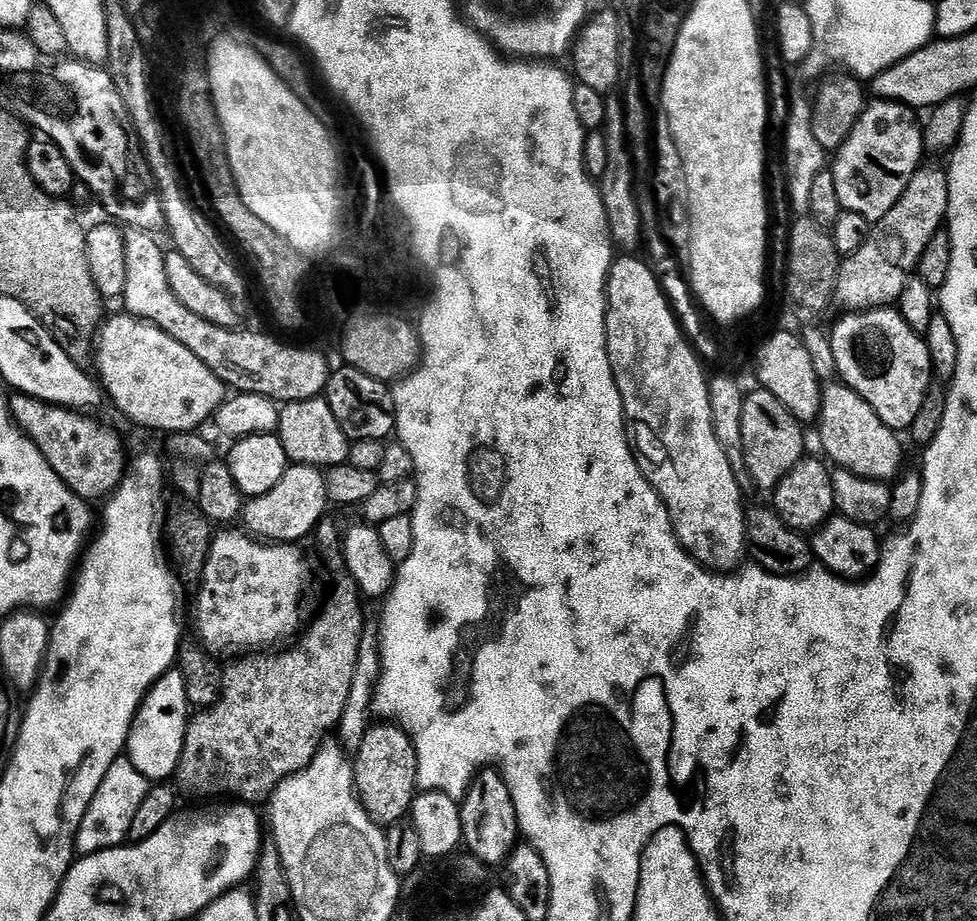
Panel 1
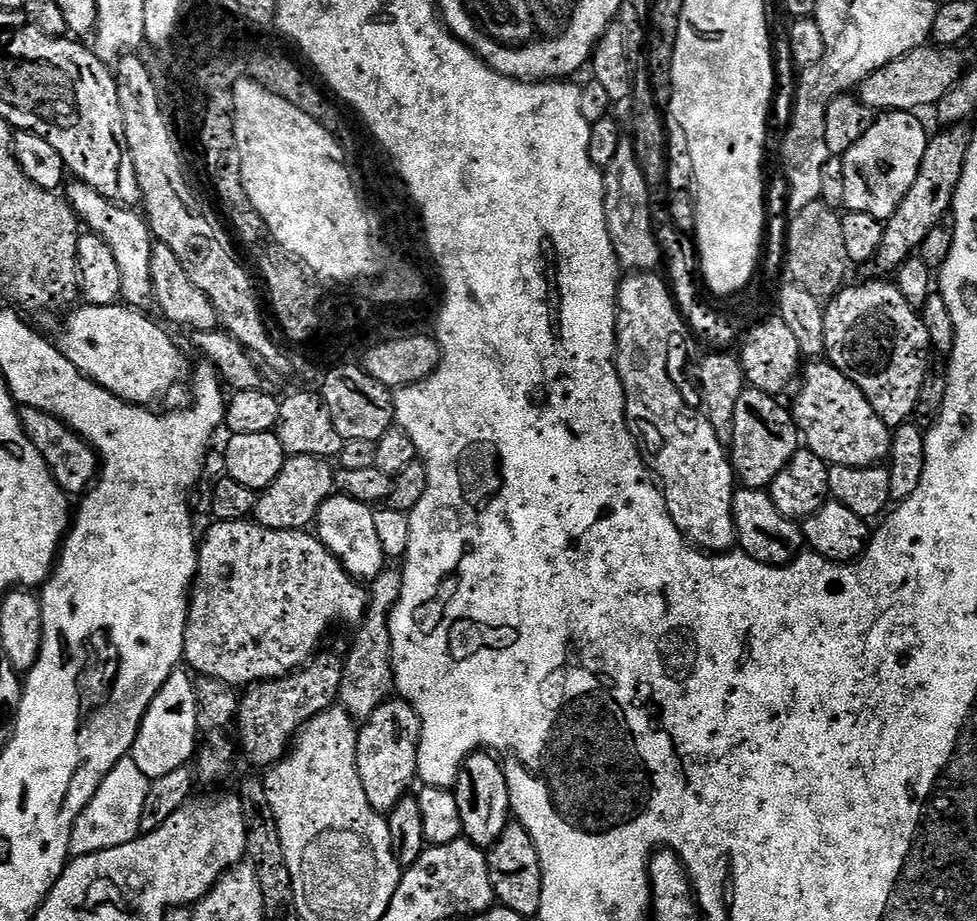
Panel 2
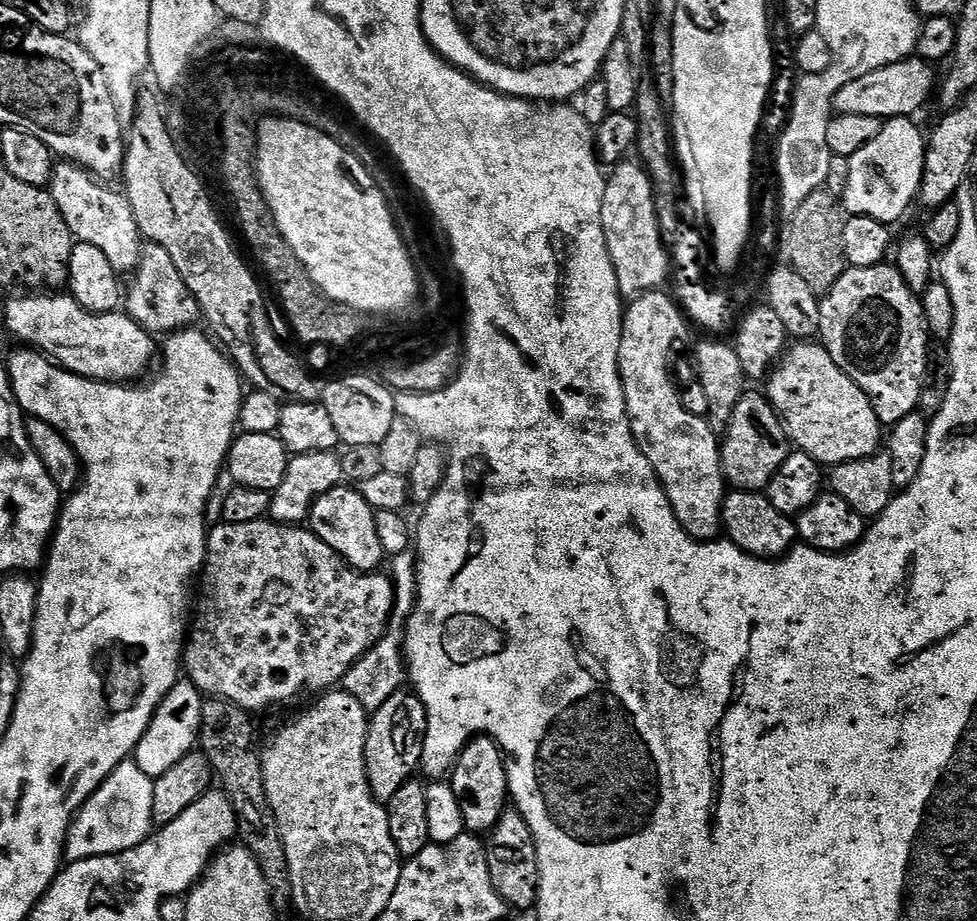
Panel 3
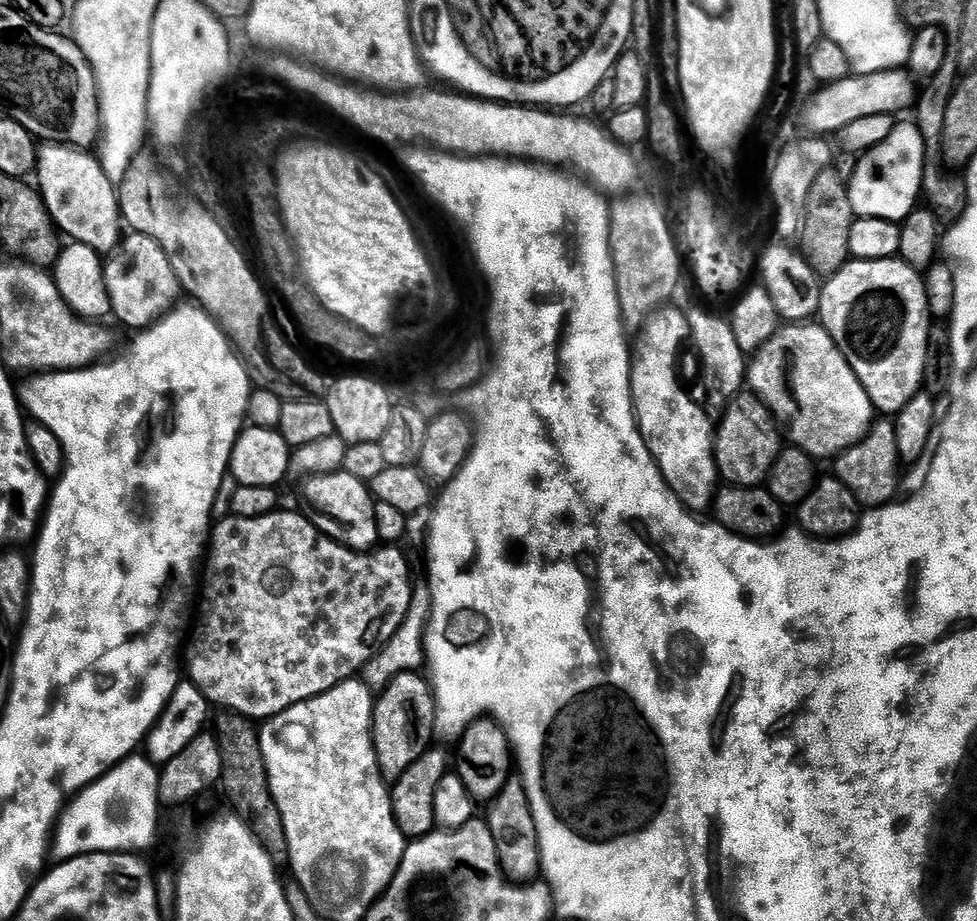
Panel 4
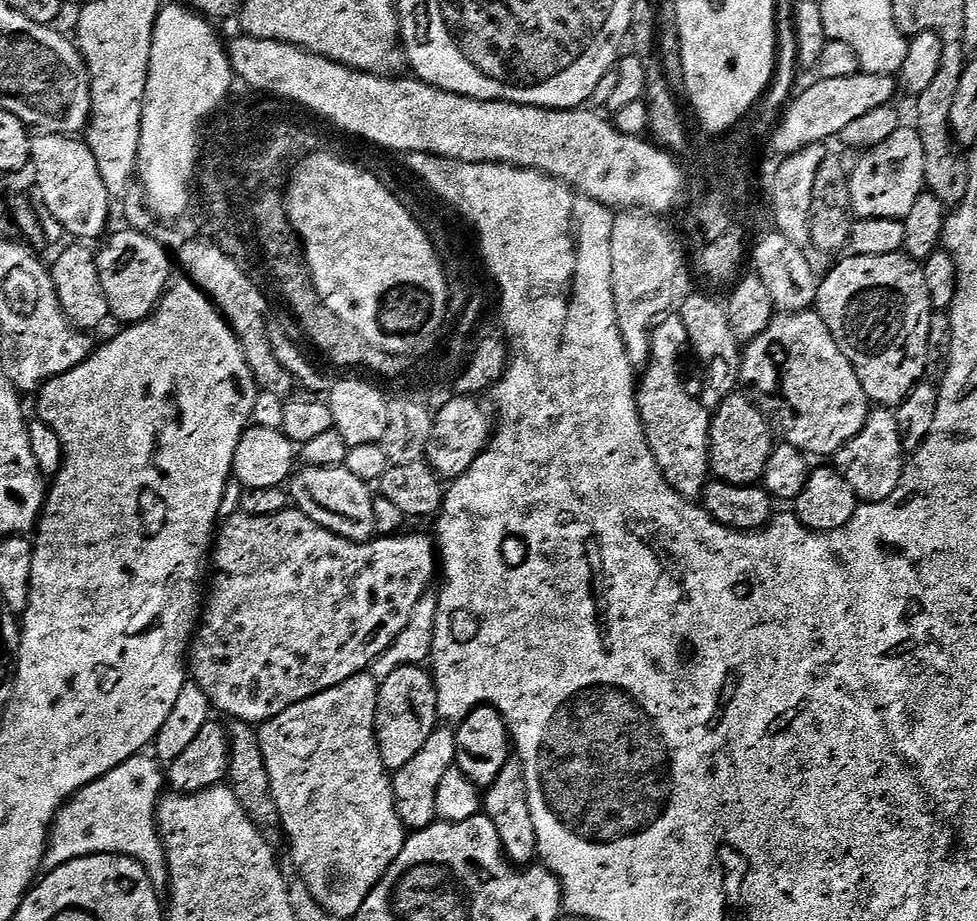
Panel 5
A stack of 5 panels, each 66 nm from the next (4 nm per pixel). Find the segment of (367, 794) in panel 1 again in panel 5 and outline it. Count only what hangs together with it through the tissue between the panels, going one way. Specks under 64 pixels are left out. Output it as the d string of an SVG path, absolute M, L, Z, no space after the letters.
M420 666L400 668L378 684L376 747L380 752L381 763L392 774L406 766L406 762L410 762L410 758L422 750L430 734L438 727L436 685L433 677L423 670Z

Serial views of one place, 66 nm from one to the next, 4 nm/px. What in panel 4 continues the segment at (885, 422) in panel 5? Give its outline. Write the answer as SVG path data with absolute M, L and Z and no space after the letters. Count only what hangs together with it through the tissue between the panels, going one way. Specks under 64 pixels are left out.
M880 418L869 428L863 440L835 457L834 475L856 495L857 501L865 509L878 508L881 504L891 504L897 499L896 487L900 484L902 461L895 438L896 425L891 419Z

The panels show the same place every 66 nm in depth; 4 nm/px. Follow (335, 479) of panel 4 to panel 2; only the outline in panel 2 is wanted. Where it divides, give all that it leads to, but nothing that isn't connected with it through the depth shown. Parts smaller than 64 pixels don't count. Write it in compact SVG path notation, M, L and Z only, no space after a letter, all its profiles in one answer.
M332 494L324 501L314 521L315 531L325 546L340 560L350 576L361 582L371 582L386 569L386 559L374 527L375 511L369 505L349 496Z

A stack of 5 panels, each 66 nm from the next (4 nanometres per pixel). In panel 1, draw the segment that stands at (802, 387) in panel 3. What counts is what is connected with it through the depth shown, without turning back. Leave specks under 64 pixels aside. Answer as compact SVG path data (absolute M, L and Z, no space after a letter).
M832 382L823 389L819 424L820 444L825 452L823 455L843 471L881 482L891 481L900 472L901 437L884 425L882 418L878 418L872 407L847 384Z

